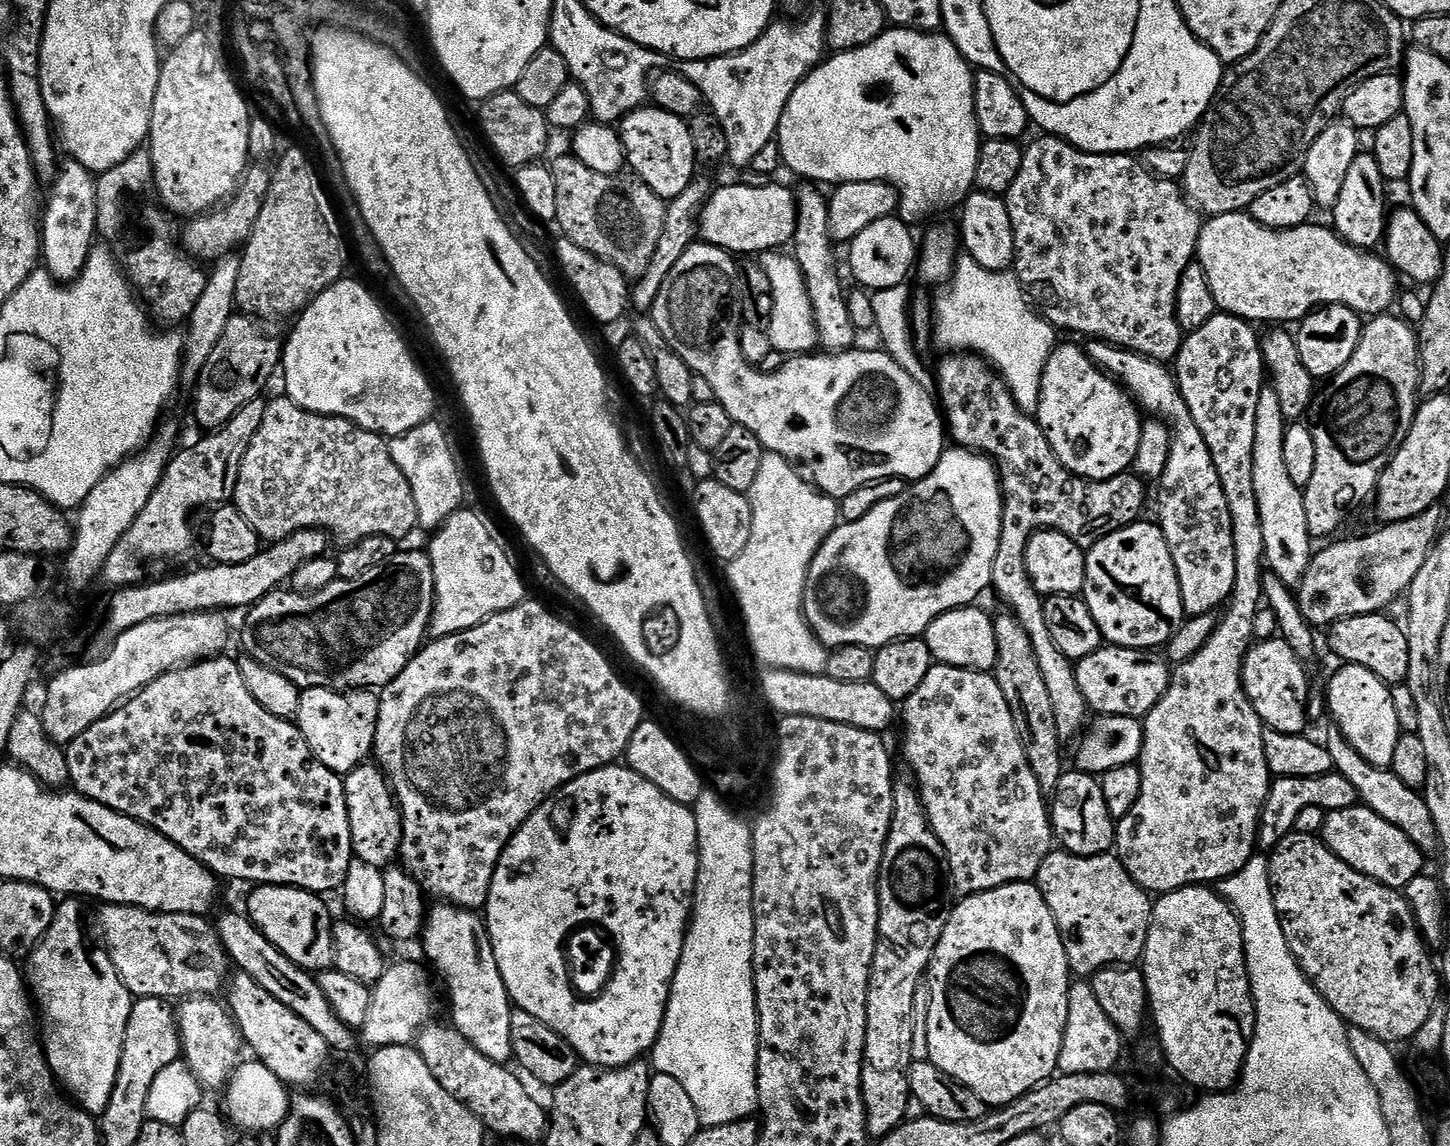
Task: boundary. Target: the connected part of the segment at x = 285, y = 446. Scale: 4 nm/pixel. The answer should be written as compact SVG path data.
M287 398L269 399L266 403L266 414L262 418L262 424L258 426L258 432L254 434L254 442L250 442L250 446L246 450L246 458L242 458L234 506L246 518L246 522L250 522L252 529L268 542L281 540L303 528L322 528L335 539L337 536L341 540L339 543L344 546L355 544L356 541L371 536L389 536L390 539L400 542L403 541L403 536L410 535L418 528L416 522L418 506L414 506L414 494L410 490L410 482L406 482L406 474L402 474L402 470L398 470L398 462L394 462L394 458L390 458L388 440L385 437L378 432L360 428L354 422L341 416L323 416L317 412L308 412Z

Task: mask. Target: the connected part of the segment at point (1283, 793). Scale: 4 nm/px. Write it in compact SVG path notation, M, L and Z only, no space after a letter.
M1334 770L1324 776L1311 776L1310 778L1282 776L1273 779L1260 815L1260 825L1256 831L1257 849L1276 848L1278 842L1282 842L1282 838L1286 838L1289 832L1295 829L1298 814L1302 814L1302 810L1306 810L1306 806L1318 806L1324 809L1325 813L1330 813L1334 810L1355 808L1357 804L1358 797L1354 786L1350 786L1350 782L1346 782L1346 778L1342 778L1342 774L1338 774Z

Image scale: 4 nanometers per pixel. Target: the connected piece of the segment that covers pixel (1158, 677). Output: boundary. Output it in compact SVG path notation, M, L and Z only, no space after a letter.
M1102 646L1094 654L1075 661L1078 690L1086 698L1089 709L1102 716L1147 716L1166 694L1172 681L1170 664L1163 655L1143 648Z

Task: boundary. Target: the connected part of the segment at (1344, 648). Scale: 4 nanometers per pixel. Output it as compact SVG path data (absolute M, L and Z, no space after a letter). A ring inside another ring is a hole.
M1375 612L1374 614L1339 620L1338 623L1327 629L1326 635L1328 635L1328 644L1332 647L1333 654L1341 656L1341 661L1357 664L1366 670L1370 670L1389 686L1400 686L1407 681L1410 674L1410 642L1406 638L1403 627L1399 623L1396 625L1388 617L1388 614Z

